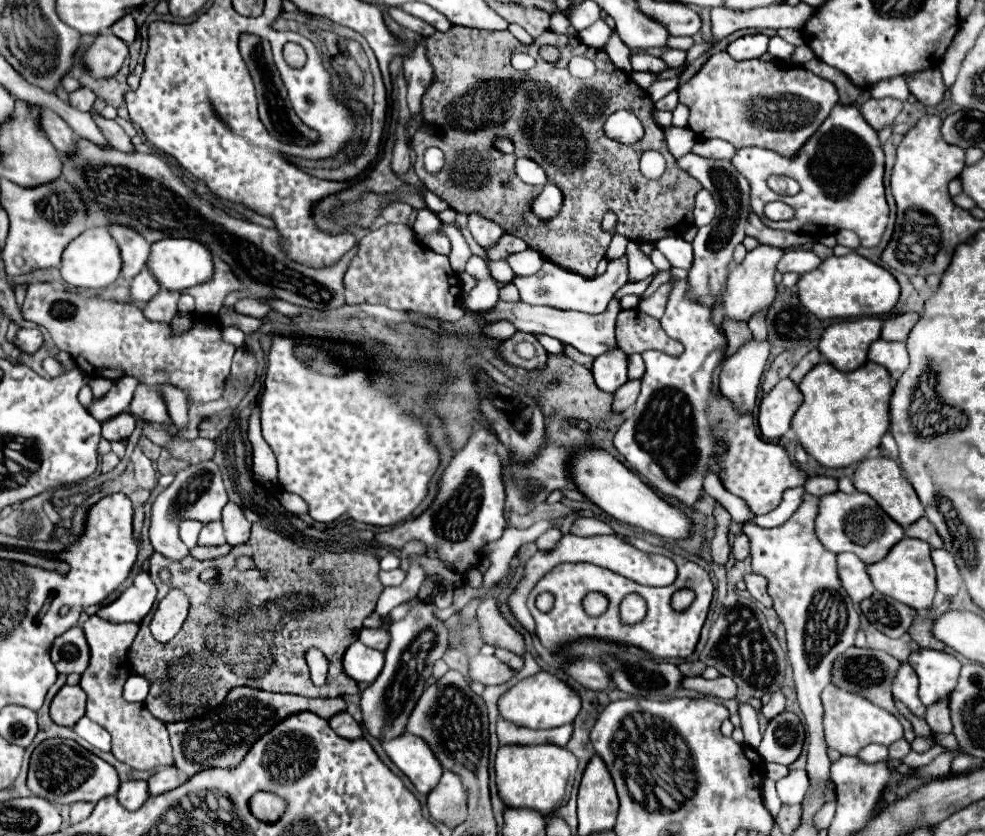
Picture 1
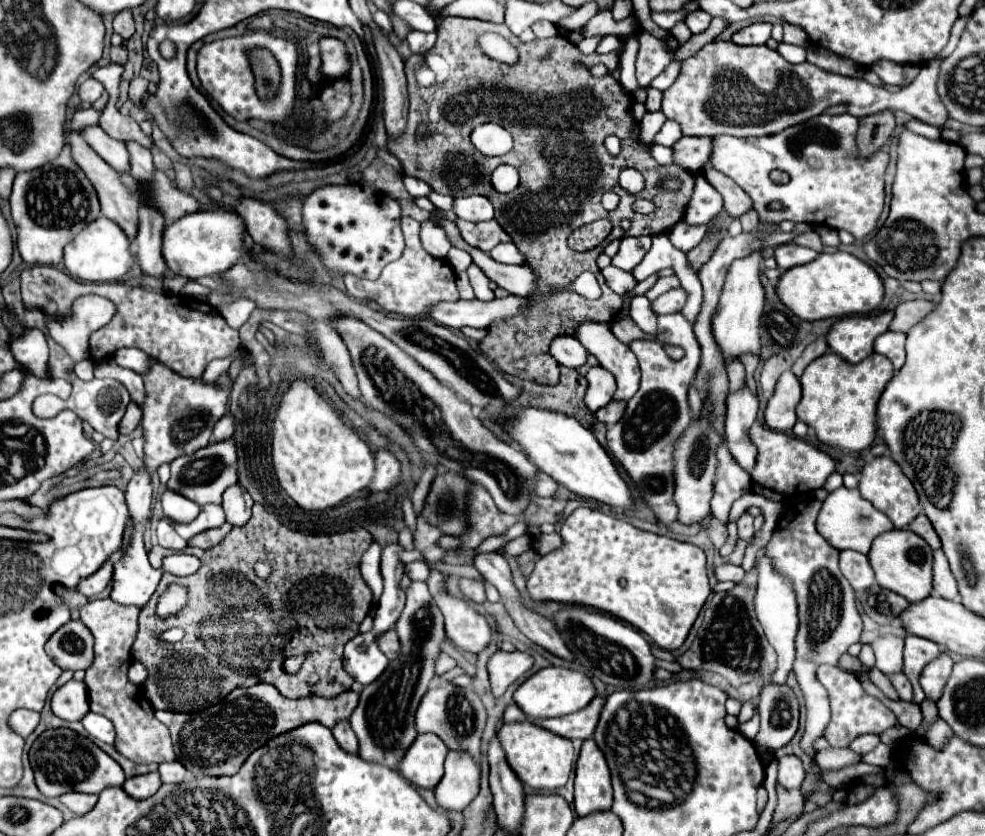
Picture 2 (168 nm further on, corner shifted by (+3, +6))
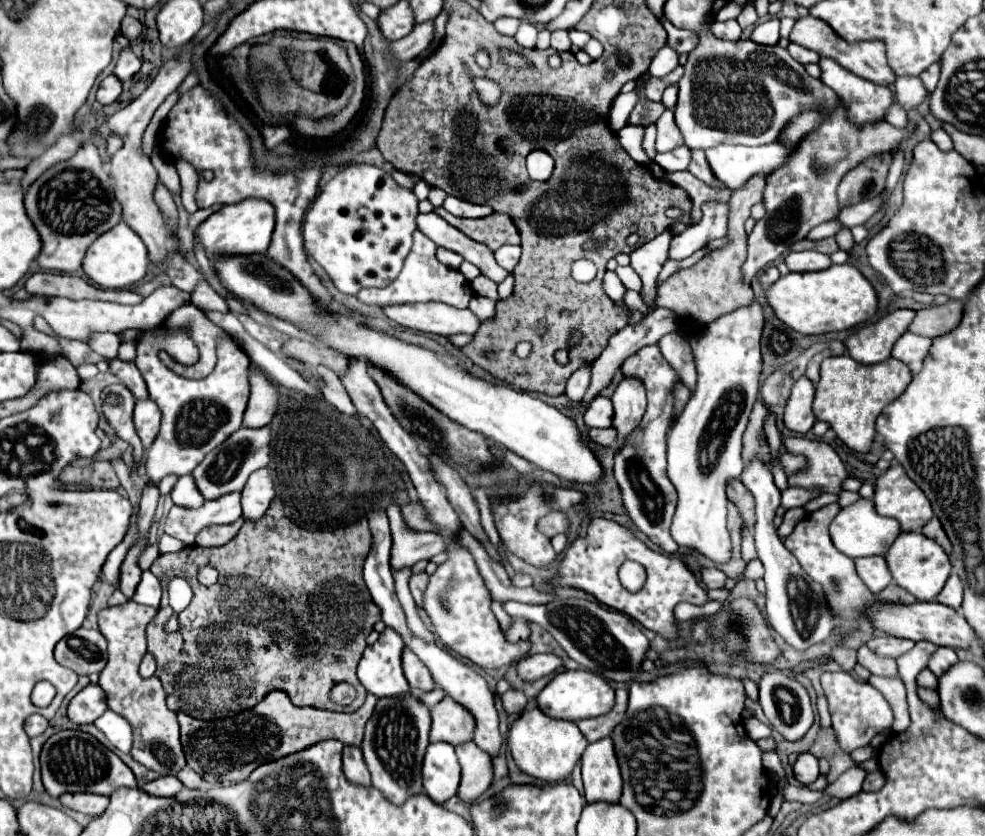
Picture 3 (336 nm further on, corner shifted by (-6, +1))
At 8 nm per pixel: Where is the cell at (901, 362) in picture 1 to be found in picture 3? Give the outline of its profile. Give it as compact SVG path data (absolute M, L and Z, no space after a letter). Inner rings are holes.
M906 331L906 333L896 341L896 345L894 345L894 349L892 349L892 357L898 359L898 361L902 361L902 363L906 363L906 365L912 369L912 373L916 375L916 373L920 373L920 369L922 369L922 361L924 361L924 357L928 355L930 345L932 345L932 339L920 337L920 335L916 335L916 333Z

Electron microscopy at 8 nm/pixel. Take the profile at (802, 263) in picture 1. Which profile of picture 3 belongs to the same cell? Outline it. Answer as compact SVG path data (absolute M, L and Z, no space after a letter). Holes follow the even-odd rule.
M800 251L800 253L788 253L784 263L790 271L822 271L832 265L830 257L818 251Z

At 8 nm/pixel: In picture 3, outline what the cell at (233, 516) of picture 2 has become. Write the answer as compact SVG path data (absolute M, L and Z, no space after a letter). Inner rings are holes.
M258 469L256 473L250 475L248 483L244 485L242 491L242 515L244 519L260 519L270 501L276 497L276 489L274 489L274 479L270 475L270 469Z

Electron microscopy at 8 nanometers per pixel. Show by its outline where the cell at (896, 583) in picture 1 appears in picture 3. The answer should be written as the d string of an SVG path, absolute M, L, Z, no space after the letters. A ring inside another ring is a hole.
M900 533L886 553L886 563L890 567L894 583L910 591L918 601L932 601L942 591L952 569L944 549L922 533Z

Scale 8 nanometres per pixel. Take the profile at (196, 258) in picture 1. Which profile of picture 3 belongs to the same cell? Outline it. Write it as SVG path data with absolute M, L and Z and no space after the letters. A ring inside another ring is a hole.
M244 199L236 205L224 205L220 211L212 213L198 229L208 257L214 259L216 255L250 255L250 253L264 253L270 245L274 229L274 209L270 201L262 199Z

